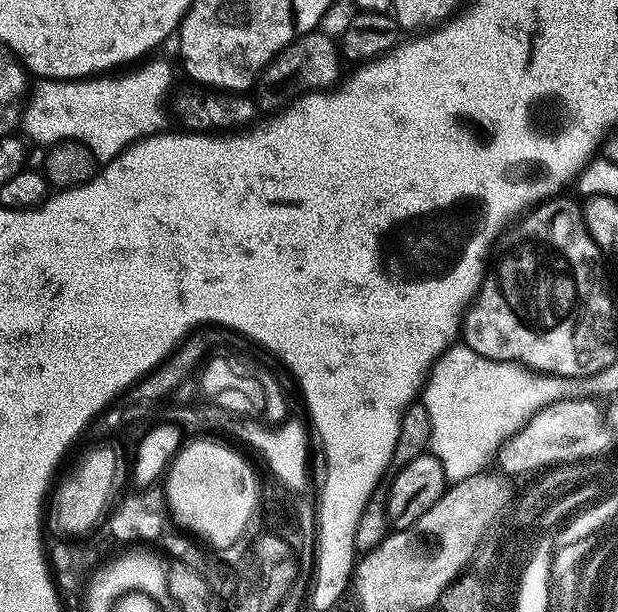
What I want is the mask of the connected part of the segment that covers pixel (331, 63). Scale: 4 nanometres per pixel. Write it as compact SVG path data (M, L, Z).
M322 30L299 36L262 69L256 81L256 103L263 113L277 114L303 94L333 89L343 75L342 64L344 60L335 37L333 40L325 36Z

